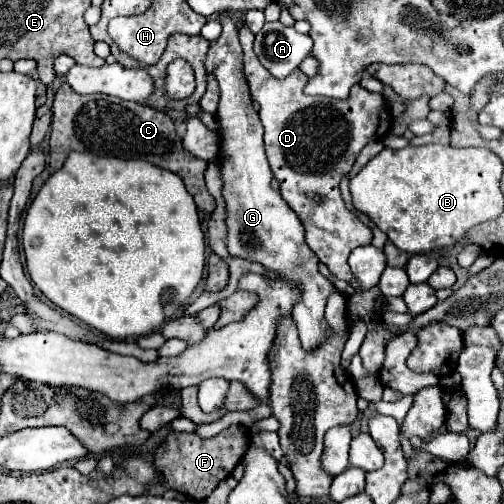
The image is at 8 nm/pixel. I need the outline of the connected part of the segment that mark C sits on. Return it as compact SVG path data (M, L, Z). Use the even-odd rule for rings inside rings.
M62 84L54 96L52 106L52 130L50 130L50 166L52 170L62 168L68 152L86 152L94 156L116 156L126 160L144 160L158 168L166 168L184 180L186 190L194 196L200 212L214 212L216 200L208 194L204 186L206 162L190 154L182 138L174 130L174 122L168 114L144 108L136 102L126 102L118 96L108 94L76 94L68 84Z

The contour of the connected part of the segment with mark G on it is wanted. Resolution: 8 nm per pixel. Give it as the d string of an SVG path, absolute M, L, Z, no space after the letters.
M220 12L218 22L222 24L222 34L214 42L210 42L210 50L204 58L204 68L206 68L206 72L214 74L214 78L218 80L218 86L220 86L220 102L218 102L216 116L218 116L218 122L220 122L220 150L228 160L228 162L220 162L222 198L224 198L224 204L226 204L226 226L228 226L228 252L230 252L230 256L244 258L248 262L258 262L268 270L280 272L280 278L294 278L300 284L302 298L294 306L292 318L294 318L294 324L298 328L302 348L306 352L312 352L312 350L320 348L322 342L326 342L326 338L332 334L332 328L324 320L324 306L326 306L328 296L332 292L336 292L336 288L318 272L318 258L314 256L314 252L310 252L310 248L304 242L304 226L302 226L300 218L282 200L280 192L276 192L270 186L272 170L270 170L266 154L264 154L262 124L260 124L258 112L252 108L252 98L250 98L248 84L246 84L246 78L244 78L244 72L242 72L242 46L238 42L238 30L236 30L234 22L230 20L228 12Z

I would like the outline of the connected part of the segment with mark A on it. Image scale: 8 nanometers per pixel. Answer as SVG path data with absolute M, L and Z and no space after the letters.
M266 22L256 34L254 52L274 78L286 78L310 54L310 36L280 22Z

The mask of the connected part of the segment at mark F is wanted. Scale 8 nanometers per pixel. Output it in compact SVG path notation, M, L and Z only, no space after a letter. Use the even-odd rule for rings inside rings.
M230 426L208 440L200 438L194 432L170 432L162 442L162 446L158 448L154 464L162 472L164 482L172 490L182 492L198 502L210 496L210 492L232 474L248 444L250 444L250 432L246 426Z

